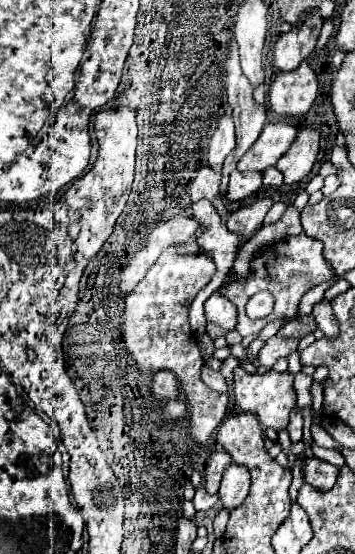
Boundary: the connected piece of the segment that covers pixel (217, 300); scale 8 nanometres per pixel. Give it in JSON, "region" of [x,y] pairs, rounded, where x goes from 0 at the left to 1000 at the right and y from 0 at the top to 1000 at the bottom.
{"region":[[[603,529],[580,551],[580,601],[592,605],[592,612],[603,616],[608,608],[631,608],[637,601],[665,594],[665,558],[648,543],[637,543],[620,529]]]}

